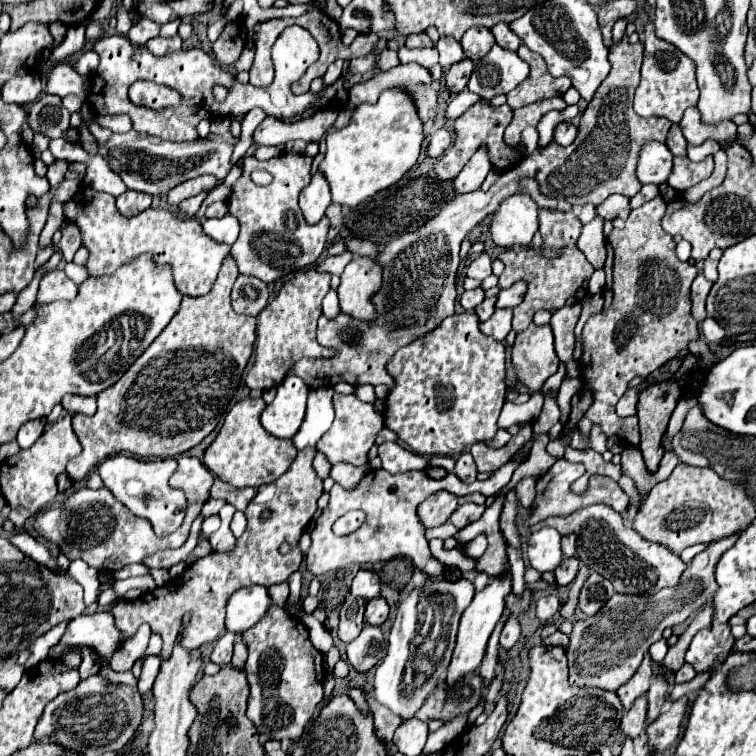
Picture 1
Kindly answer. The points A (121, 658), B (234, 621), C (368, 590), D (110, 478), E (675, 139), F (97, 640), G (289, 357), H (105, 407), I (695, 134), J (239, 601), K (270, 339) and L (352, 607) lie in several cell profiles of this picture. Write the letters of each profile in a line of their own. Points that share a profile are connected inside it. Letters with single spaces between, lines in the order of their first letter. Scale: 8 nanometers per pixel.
A
B J
C
D
E
F
G K
H
I
L

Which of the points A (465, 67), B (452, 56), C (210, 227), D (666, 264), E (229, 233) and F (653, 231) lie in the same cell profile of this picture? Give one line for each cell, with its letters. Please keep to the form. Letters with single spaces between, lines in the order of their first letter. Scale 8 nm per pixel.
A
B
C E
D F

